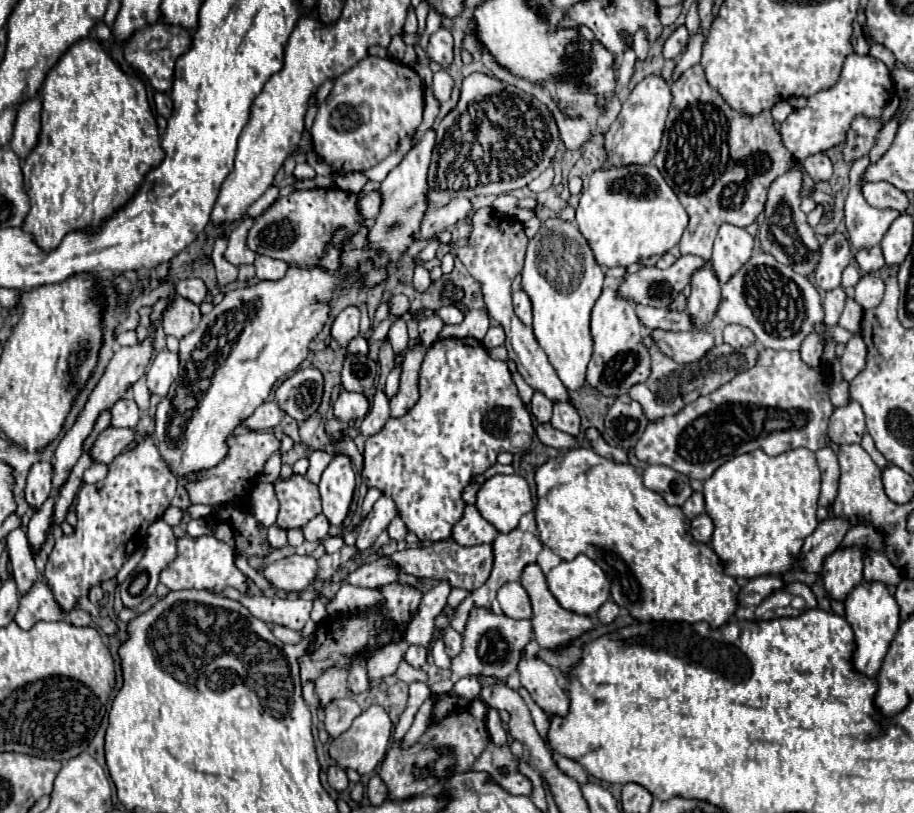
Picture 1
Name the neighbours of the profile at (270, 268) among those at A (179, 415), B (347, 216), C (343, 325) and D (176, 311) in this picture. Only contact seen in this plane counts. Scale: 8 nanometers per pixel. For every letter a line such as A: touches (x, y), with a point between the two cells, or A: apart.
A: touches (276, 280)
B: touches (274, 258)
C: apart
D: apart

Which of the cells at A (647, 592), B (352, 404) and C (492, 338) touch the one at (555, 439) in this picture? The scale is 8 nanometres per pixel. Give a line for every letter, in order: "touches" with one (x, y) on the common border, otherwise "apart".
A: touches (570, 450)
B: apart
C: apart

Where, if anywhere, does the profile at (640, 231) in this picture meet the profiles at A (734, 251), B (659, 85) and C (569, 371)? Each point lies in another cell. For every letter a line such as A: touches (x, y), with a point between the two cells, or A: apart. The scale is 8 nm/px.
A: apart
B: touches (629, 165)
C: touches (589, 245)

